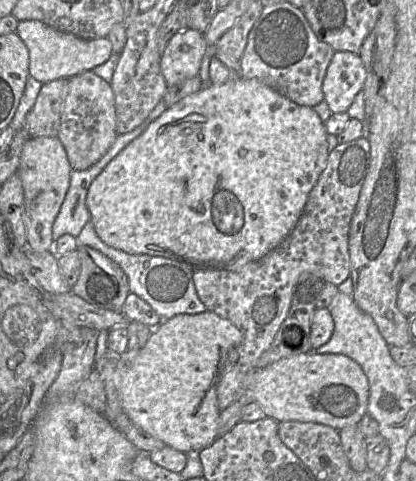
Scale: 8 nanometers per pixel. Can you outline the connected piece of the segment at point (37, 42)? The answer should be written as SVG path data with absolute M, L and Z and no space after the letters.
M40 20L18 21L16 33L29 52L29 75L43 84L89 71L112 56L112 45L107 37L82 39L69 32L59 31Z

